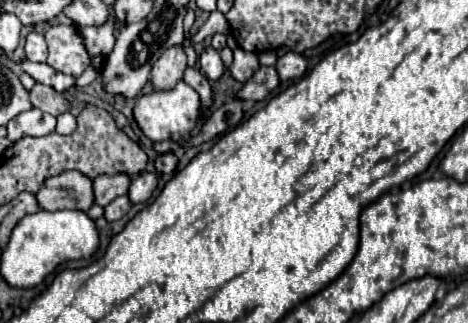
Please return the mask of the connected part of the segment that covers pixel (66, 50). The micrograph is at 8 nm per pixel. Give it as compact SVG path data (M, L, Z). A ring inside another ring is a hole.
M56 24L46 30L46 42L48 42L48 64L64 74L80 76L88 64L90 54L84 46L84 38L78 26L74 24Z

